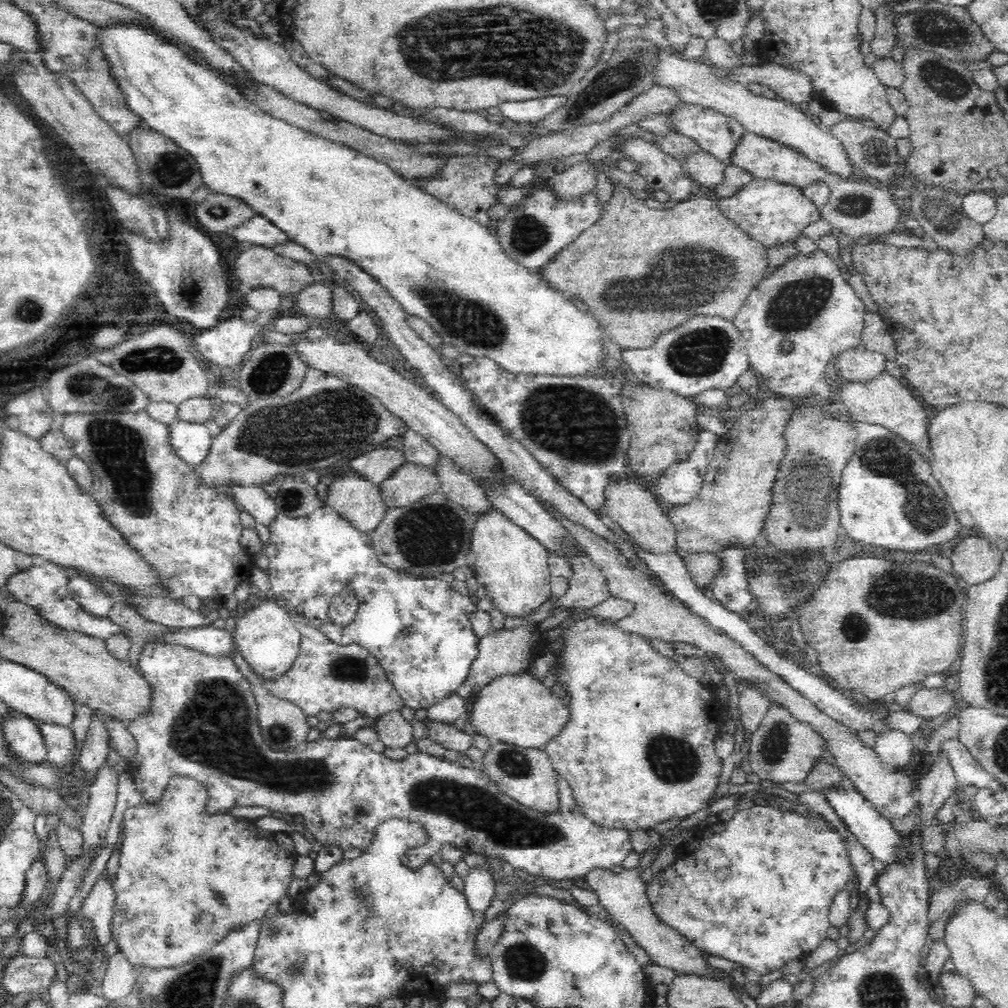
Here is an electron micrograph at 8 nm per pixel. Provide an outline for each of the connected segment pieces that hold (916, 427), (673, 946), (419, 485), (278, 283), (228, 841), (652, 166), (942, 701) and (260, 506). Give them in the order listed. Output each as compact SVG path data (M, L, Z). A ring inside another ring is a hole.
M884 370L878 376L867 381L840 380L836 396L848 411L851 419L889 428L906 439L920 454L928 452L927 426L929 420L924 411L924 402L917 400L900 379L892 376L888 371Z
M642 853L639 854L638 864L629 870L624 869L618 874L614 874L609 868L594 867L591 868L584 876L583 880L592 888L592 893L597 895L600 906L608 911L612 917L616 918L628 932L632 938L647 952L648 956L658 965L664 968L671 968L677 975L694 974L712 980L719 980L731 987L731 990L737 995L746 994L742 992L740 983L738 983L730 972L722 974L718 972L714 966L710 966L707 959L707 954L700 950L694 943L687 938L679 935L673 928L666 927L663 922L660 922L652 910L650 901L645 893L645 884L642 881L640 870L640 859Z
M405 462L395 468L379 487L387 507L405 507L438 490L439 478L423 466Z
M255 245L238 254L234 260L234 274L238 280L253 287L274 288L294 296L314 283L308 265L280 256L271 248Z
M183 776L175 778L169 782L165 795L157 802L145 802L135 807L127 808L123 818L123 841L120 842L121 855L114 878L106 878L107 883L114 891L114 908L111 924L111 933L120 954L132 965L145 966L148 968L166 968L180 966L185 962L190 962L196 956L200 956L216 943L219 943L229 932L240 930L246 924L260 920L266 916L268 908L278 904L282 898L288 896L288 888L293 879L292 870L297 859L295 849L290 835L281 832L280 835L274 832L261 830L251 820L240 820L236 816L223 813L206 814L203 809L209 807L208 789L204 783Z
M639 137L628 138L619 149L625 157L638 163L637 172L646 180L647 187L667 192L672 205L688 200L693 180L681 166L680 159L671 158L660 152L656 144Z
M924 688L912 696L905 711L919 716L923 720L936 718L936 716L942 716L943 720L944 714L952 708L952 702L954 702L954 698L945 688Z
M234 486L232 490L235 503L253 515L258 524L269 526L279 513L275 500L267 495L261 486Z

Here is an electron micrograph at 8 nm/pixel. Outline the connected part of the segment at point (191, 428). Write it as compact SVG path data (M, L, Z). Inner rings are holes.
M174 420L169 426L169 443L174 454L191 467L205 459L212 439L205 423Z

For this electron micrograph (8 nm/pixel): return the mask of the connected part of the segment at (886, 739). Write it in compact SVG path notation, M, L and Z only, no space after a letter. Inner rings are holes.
M893 728L890 732L877 735L874 750L886 767L895 769L908 764L912 758L915 738L915 736Z

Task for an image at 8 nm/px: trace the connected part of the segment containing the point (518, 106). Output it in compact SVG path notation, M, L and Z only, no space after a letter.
M544 96L531 100L509 101L498 107L501 114L518 123L538 123L548 114L563 108L567 96Z

